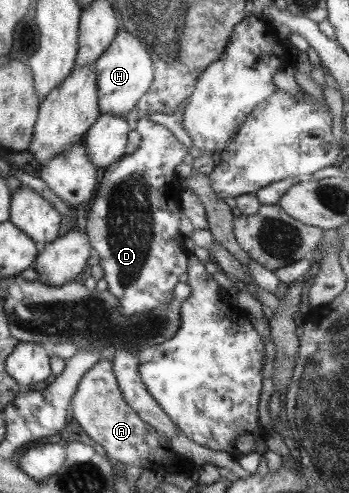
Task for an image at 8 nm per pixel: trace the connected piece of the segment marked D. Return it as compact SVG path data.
M144 115L139 116L134 130L140 135L138 149L100 175L85 227L103 270L106 291L119 303L123 317L149 313L169 303L179 275L186 272L189 256L181 246L185 237L178 229L182 180L173 170L188 149L166 127Z

